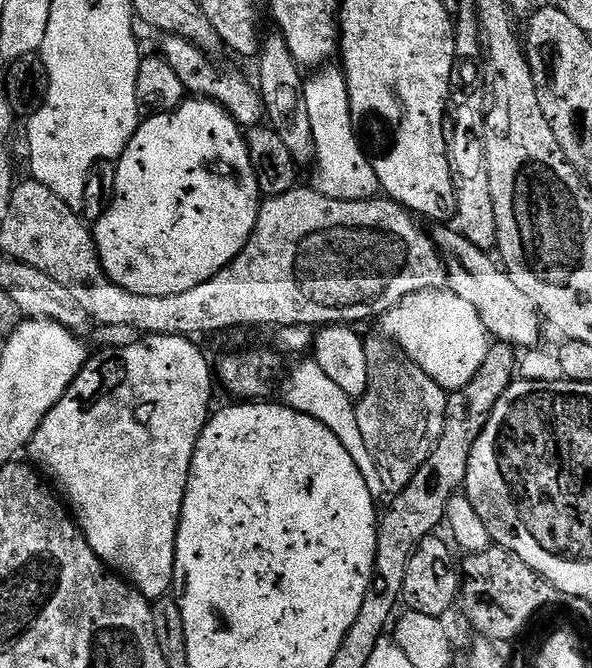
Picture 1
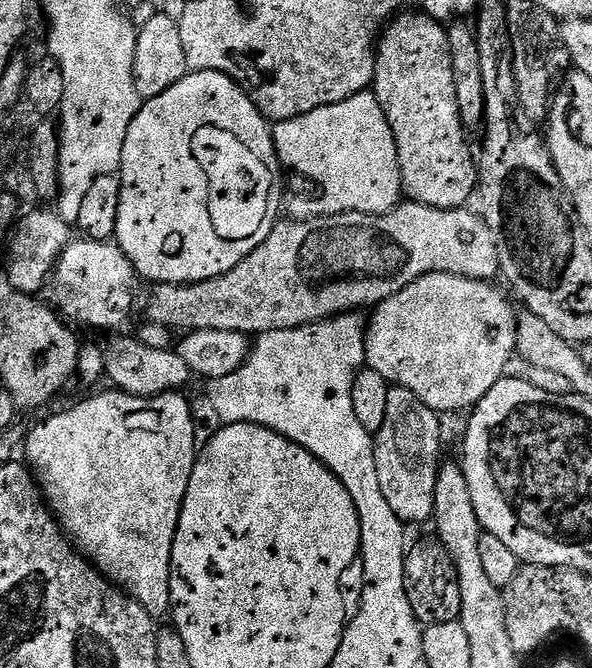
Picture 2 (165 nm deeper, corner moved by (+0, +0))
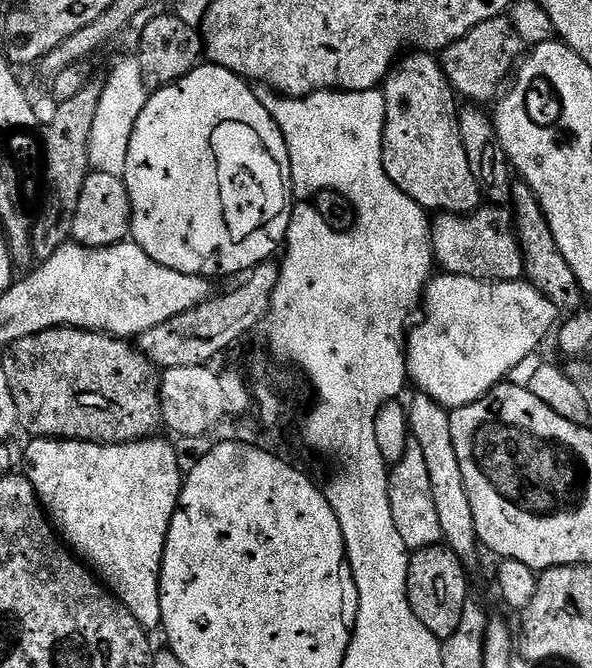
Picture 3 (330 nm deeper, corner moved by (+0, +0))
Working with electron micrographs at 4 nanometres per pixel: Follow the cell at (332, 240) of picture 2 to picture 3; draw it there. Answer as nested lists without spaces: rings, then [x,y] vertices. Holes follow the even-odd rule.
[[[481,206],[474,212],[467,213],[463,216],[460,214],[440,214],[435,217],[432,224],[432,254],[437,265],[442,266],[441,269],[450,275],[462,275],[466,278],[474,278],[486,281],[506,281],[506,280],[520,280],[524,276],[524,251],[520,249],[520,239],[516,237],[516,229],[514,221],[507,211],[500,206]]]

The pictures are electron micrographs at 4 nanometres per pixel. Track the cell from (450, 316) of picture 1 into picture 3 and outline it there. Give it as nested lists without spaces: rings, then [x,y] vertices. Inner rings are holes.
[[[443,273],[433,277],[429,281],[425,289],[425,294],[422,298],[422,313],[424,316],[420,324],[411,329],[409,337],[406,341],[406,358],[408,366],[408,374],[411,383],[416,384],[417,388],[423,395],[434,398],[440,405],[449,410],[461,408],[464,405],[473,404],[474,401],[483,399],[488,395],[489,390],[501,383],[509,374],[514,366],[523,364],[549,334],[550,330],[555,329],[559,321],[560,309],[556,304],[550,302],[545,295],[542,295],[535,287],[529,284],[526,280],[506,280],[506,281],[486,281],[474,278],[466,278],[462,275],[450,275]]]

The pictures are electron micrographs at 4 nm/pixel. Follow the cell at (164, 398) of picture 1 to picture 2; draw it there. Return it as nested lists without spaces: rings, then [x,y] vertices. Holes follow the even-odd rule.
[[[111,390],[112,392],[100,392],[97,396],[88,396],[85,400],[77,402],[73,408],[44,420],[36,429],[27,433],[22,445],[23,459],[26,461],[31,473],[40,485],[44,499],[52,513],[56,517],[64,535],[72,542],[73,548],[92,565],[97,568],[104,579],[111,580],[117,588],[128,593],[133,600],[147,610],[154,618],[167,617],[172,607],[170,598],[170,570],[172,569],[172,551],[174,550],[174,538],[178,530],[178,522],[182,514],[182,506],[186,498],[186,486],[190,486],[190,474],[194,470],[194,462],[198,455],[198,440],[196,444],[196,424],[192,421],[192,408],[188,400],[180,390],[164,392],[160,396],[151,398],[137,398],[129,392]]]

